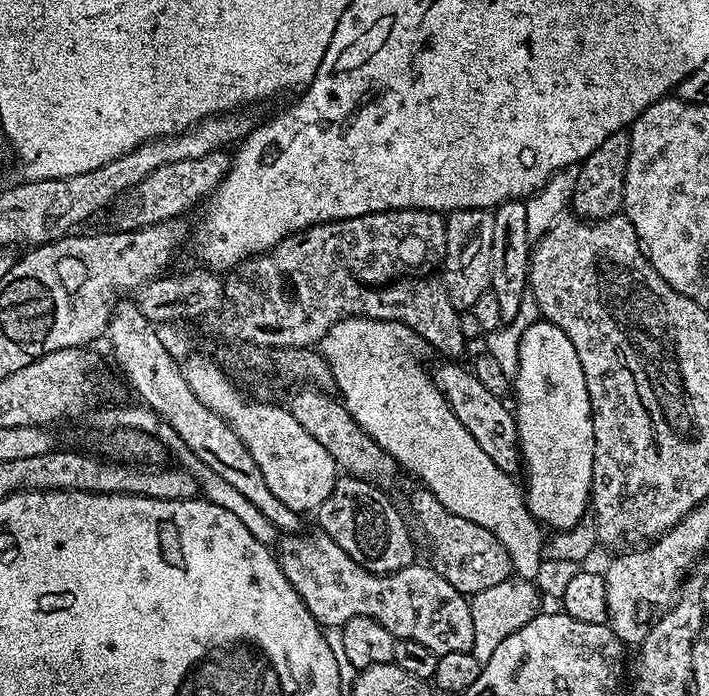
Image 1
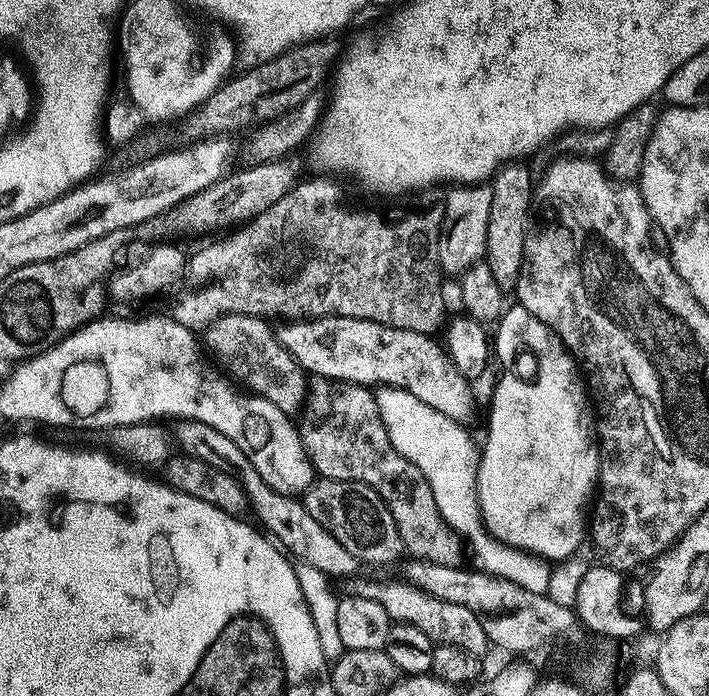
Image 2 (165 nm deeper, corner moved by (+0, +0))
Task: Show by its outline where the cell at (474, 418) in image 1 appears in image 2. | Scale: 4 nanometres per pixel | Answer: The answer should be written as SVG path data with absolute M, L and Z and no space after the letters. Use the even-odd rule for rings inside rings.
M319 317L309 323L286 324L275 329L275 337L281 347L296 359L305 373L313 377L325 376L327 380L338 380L346 384L383 386L385 388L404 388L414 398L426 402L434 410L446 414L451 420L464 422L472 408L472 392L469 381L456 371L445 349L435 344L432 336L417 332L398 330L378 322L346 317Z

